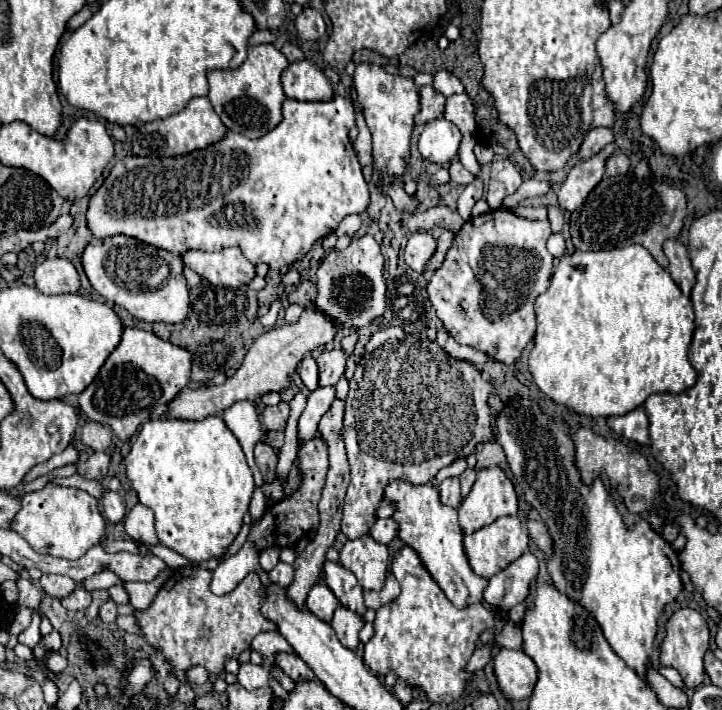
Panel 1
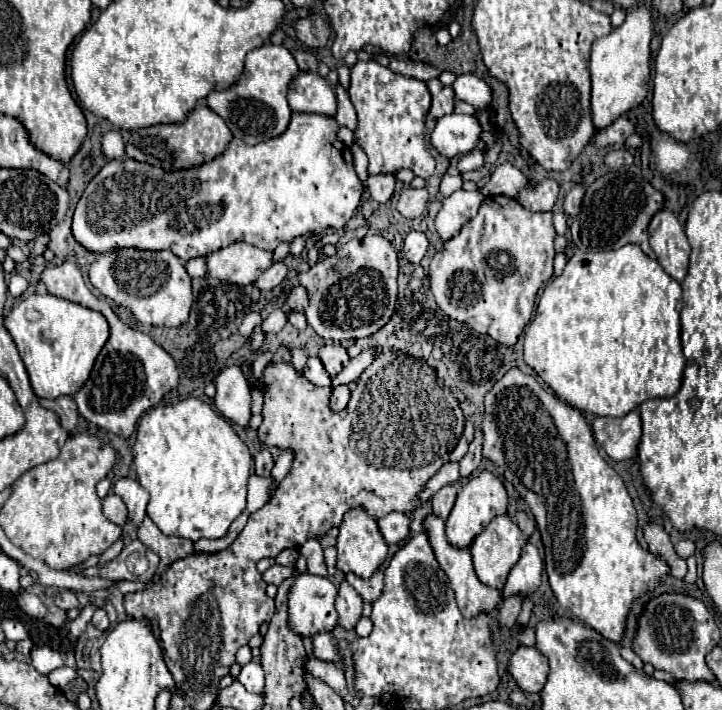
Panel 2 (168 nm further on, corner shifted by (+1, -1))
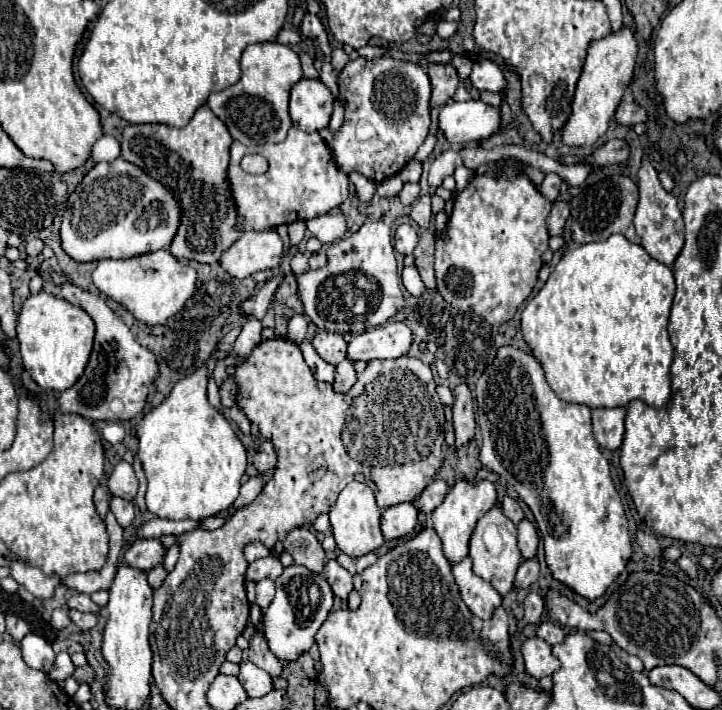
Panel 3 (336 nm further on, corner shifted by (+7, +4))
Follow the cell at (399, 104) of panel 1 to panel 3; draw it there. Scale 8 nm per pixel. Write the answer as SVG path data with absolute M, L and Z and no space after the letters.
M356 58L338 76L344 124L328 144L338 168L360 172L372 182L398 174L424 144L430 128L430 80L426 68L394 58Z

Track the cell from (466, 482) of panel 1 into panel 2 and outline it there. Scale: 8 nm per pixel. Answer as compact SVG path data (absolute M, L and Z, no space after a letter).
M476 429L474 431L474 439L470 441L470 449L464 455L464 459L460 461L460 475L462 477L470 475L480 465L480 461L482 461L482 441L484 441L482 429Z

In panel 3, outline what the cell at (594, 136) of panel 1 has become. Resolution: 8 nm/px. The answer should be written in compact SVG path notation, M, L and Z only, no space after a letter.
M620 102L616 114L614 114L614 122L618 126L636 126L640 122L646 122L646 112L638 106L638 104L626 104L626 102Z

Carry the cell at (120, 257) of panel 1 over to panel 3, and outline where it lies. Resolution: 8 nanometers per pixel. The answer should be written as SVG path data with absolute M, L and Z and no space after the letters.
M156 250L126 260L100 260L92 272L92 282L102 294L122 304L136 320L154 326L164 324L194 294L196 270L188 264L180 264L168 250Z

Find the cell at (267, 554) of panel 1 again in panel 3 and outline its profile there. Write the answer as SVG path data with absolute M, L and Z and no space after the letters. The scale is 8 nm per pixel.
M250 544L250 546L244 550L244 558L246 558L248 562L254 562L254 560L264 558L264 556L268 556L268 554L270 554L270 550L264 548L264 544Z

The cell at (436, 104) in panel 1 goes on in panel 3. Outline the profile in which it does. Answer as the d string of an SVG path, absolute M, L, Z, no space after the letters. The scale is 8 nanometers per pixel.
M430 64L428 76L432 82L430 106L440 108L440 106L448 104L456 92L456 88L460 86L460 78L458 78L456 70L450 64L444 64L444 66L442 64Z

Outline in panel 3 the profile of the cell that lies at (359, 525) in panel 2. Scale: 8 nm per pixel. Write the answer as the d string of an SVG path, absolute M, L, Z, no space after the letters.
M360 482L348 484L340 492L336 504L330 510L332 534L334 534L338 548L352 558L358 558L358 556L378 550L384 544L384 536L380 532L380 514L382 514L382 510L376 506L374 494L366 484L360 484Z

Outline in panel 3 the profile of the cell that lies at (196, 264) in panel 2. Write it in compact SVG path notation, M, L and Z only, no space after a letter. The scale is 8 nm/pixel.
M206 104L196 110L184 128L166 124L130 124L124 128L122 158L170 186L184 208L180 232L170 246L170 252L176 258L214 264L218 262L220 252L242 234L242 230L234 230L236 210L228 196L228 180L224 180L230 144L232 136L228 134L228 128Z

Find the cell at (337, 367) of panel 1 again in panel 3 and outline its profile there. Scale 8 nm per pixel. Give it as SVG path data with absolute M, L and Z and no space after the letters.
M316 334L312 346L328 364L336 366L346 358L346 342L340 334Z

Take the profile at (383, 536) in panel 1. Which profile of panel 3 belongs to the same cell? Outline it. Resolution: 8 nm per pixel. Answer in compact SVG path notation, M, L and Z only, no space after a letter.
M410 502L386 508L382 512L384 538L392 540L392 538L402 538L402 536L410 534L416 528L416 516L418 516L418 510Z

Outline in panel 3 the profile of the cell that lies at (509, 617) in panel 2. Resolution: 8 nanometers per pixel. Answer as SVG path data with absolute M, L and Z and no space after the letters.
M526 560L520 564L518 572L516 572L516 582L514 582L514 588L528 588L536 578L538 578L538 560Z

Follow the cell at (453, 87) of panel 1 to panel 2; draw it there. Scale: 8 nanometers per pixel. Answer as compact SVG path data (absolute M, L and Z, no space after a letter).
M470 73L468 75L460 75L454 81L452 87L454 87L456 97L466 101L466 103L470 103L470 105L474 105L476 111L482 109L482 107L488 107L490 101L492 101L490 85L484 79L476 77L476 75L470 75Z

